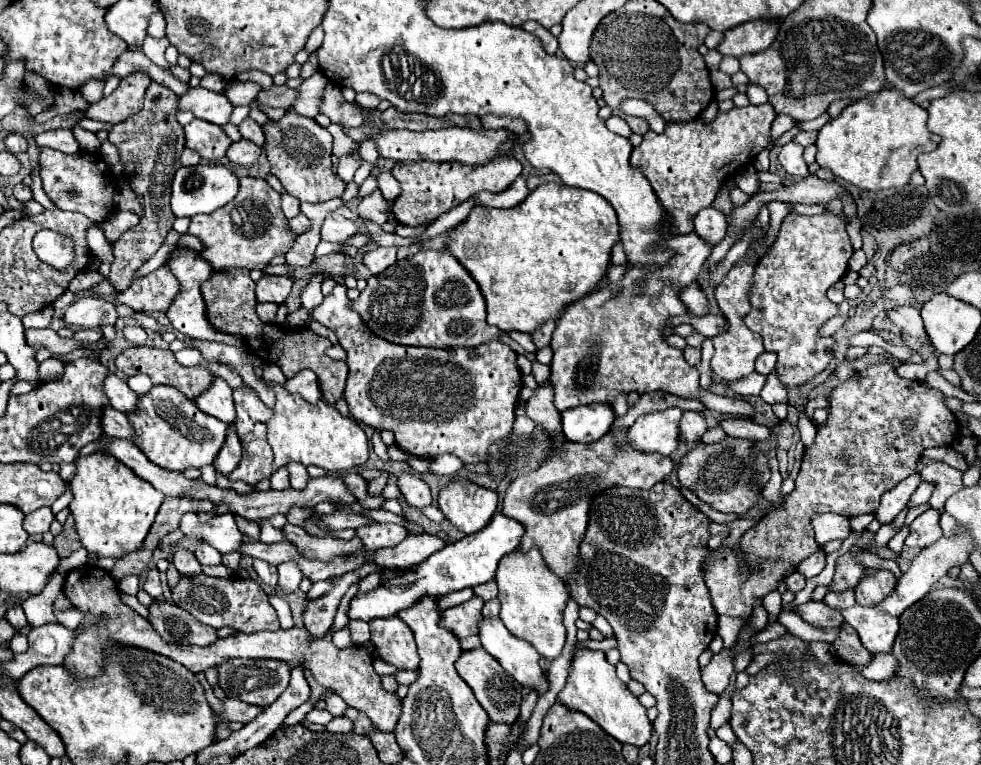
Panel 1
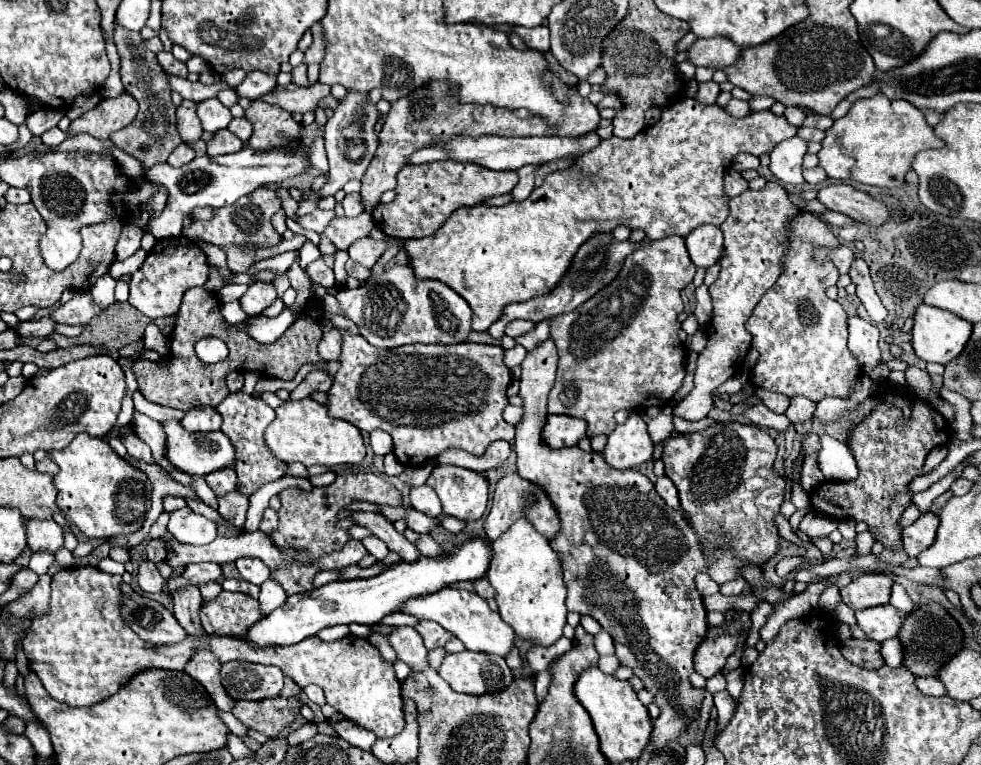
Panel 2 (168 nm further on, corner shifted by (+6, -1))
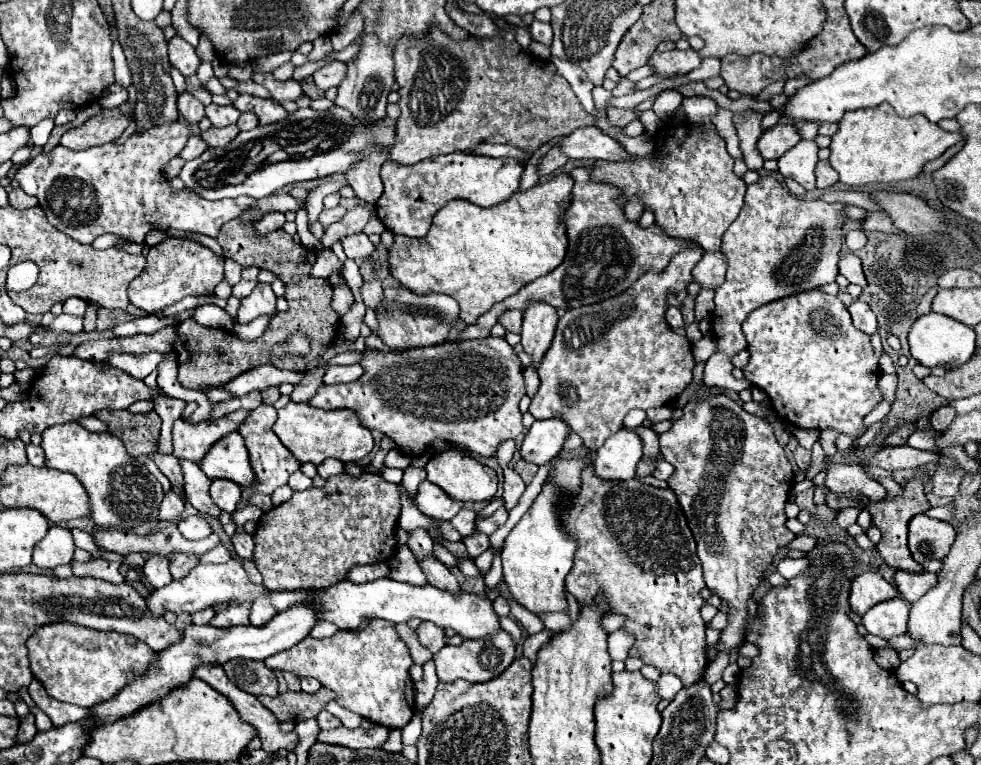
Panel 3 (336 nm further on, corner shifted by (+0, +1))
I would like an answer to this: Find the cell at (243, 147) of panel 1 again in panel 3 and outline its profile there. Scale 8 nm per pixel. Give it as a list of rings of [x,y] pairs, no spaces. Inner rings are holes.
[[[232,124],[232,126],[226,126],[226,128],[208,128],[208,130],[204,130],[204,132],[200,132],[200,136],[202,136],[202,140],[208,144],[208,146],[226,146],[226,144],[230,144],[234,138],[236,138],[236,134],[238,134],[240,130],[238,130],[238,126],[236,124]]]

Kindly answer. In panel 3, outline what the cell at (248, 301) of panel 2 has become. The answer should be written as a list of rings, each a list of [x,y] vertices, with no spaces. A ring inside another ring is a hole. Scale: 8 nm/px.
[[[256,284],[250,296],[246,296],[240,304],[236,320],[240,324],[248,324],[258,316],[272,316],[276,312],[276,294],[270,284]]]

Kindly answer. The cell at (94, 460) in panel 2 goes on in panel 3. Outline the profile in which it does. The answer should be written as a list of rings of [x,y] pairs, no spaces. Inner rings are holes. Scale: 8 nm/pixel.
[[[76,422],[58,424],[42,432],[46,466],[74,474],[90,496],[90,516],[100,528],[132,530],[158,518],[160,502],[164,498],[160,482],[148,472],[144,464],[132,458],[124,444],[108,432],[88,432]]]

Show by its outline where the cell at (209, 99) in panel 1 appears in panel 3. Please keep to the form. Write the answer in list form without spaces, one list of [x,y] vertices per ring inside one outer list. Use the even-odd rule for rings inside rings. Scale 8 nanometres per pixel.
[[[210,104],[210,106],[206,106],[206,116],[210,118],[210,122],[214,126],[224,128],[224,126],[236,124],[240,112],[234,106],[216,106],[216,104]]]

